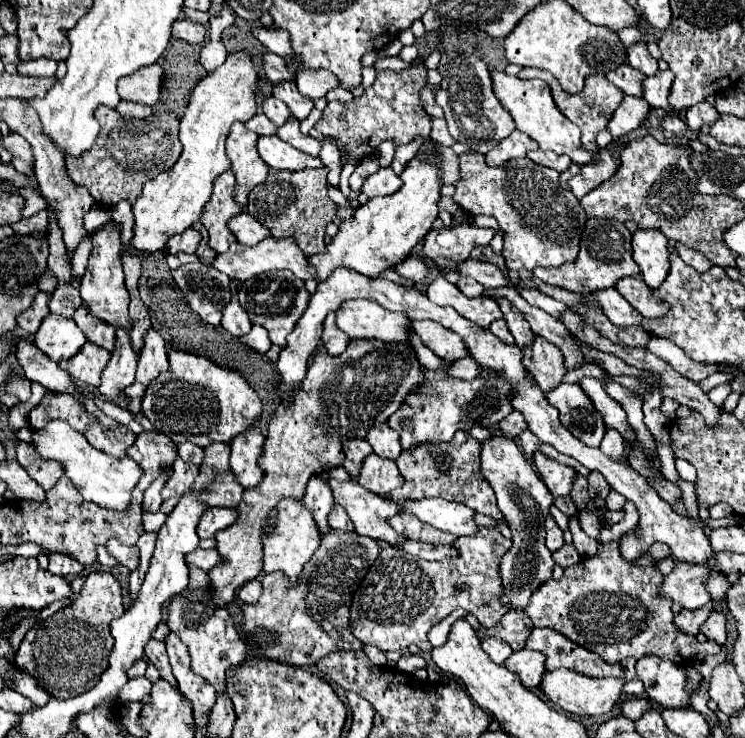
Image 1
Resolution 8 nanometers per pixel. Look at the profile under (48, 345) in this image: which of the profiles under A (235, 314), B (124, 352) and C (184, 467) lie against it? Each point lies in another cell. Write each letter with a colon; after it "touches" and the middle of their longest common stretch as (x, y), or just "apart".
A: apart
B: apart
C: apart

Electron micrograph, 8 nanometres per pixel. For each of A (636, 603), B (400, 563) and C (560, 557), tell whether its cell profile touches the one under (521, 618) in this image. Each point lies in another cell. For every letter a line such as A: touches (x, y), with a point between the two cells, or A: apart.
A: touches (529, 617)
B: touches (497, 623)
C: apart

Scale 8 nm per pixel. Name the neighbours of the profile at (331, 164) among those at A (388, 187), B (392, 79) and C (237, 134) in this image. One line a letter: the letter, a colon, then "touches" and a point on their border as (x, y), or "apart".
A: apart
B: touches (339, 154)
C: apart

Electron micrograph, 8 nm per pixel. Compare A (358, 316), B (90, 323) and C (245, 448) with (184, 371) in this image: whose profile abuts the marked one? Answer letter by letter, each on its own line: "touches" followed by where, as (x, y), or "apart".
A: apart
B: apart
C: touches (239, 433)

